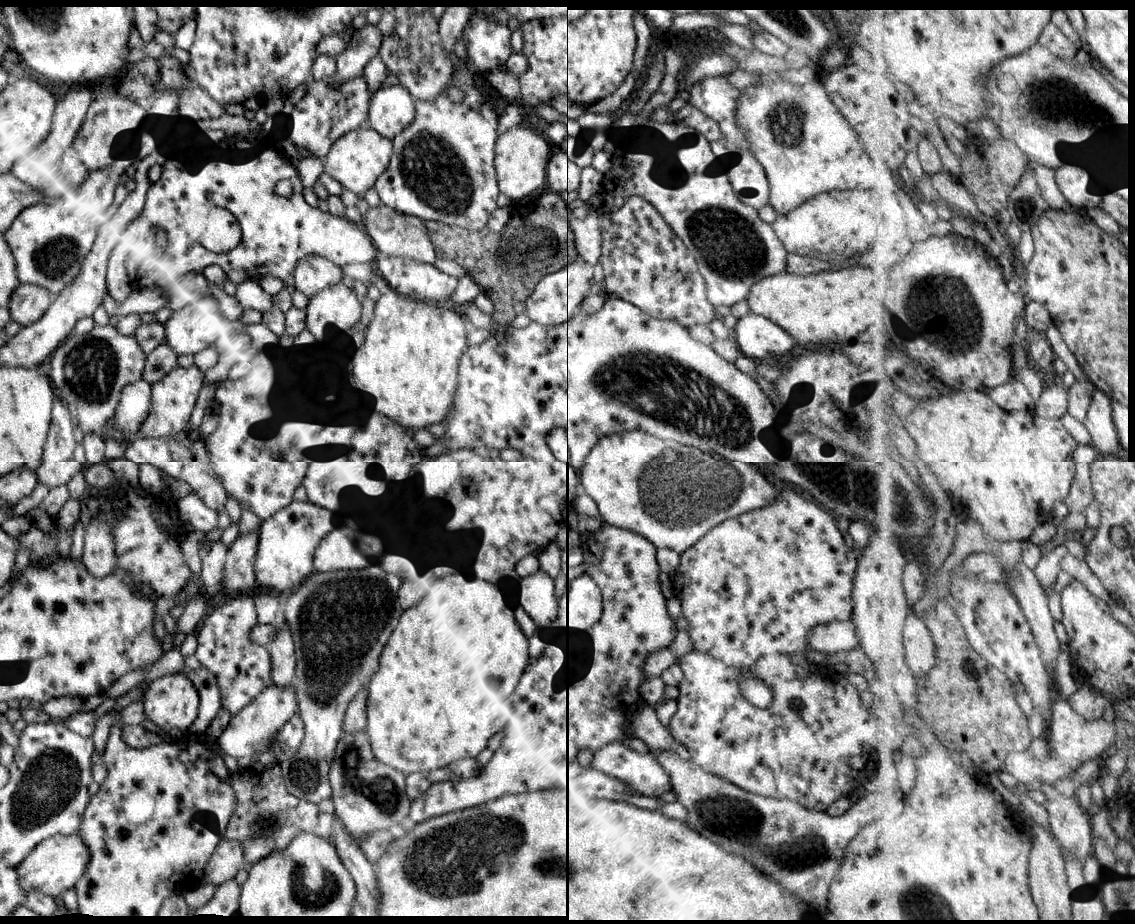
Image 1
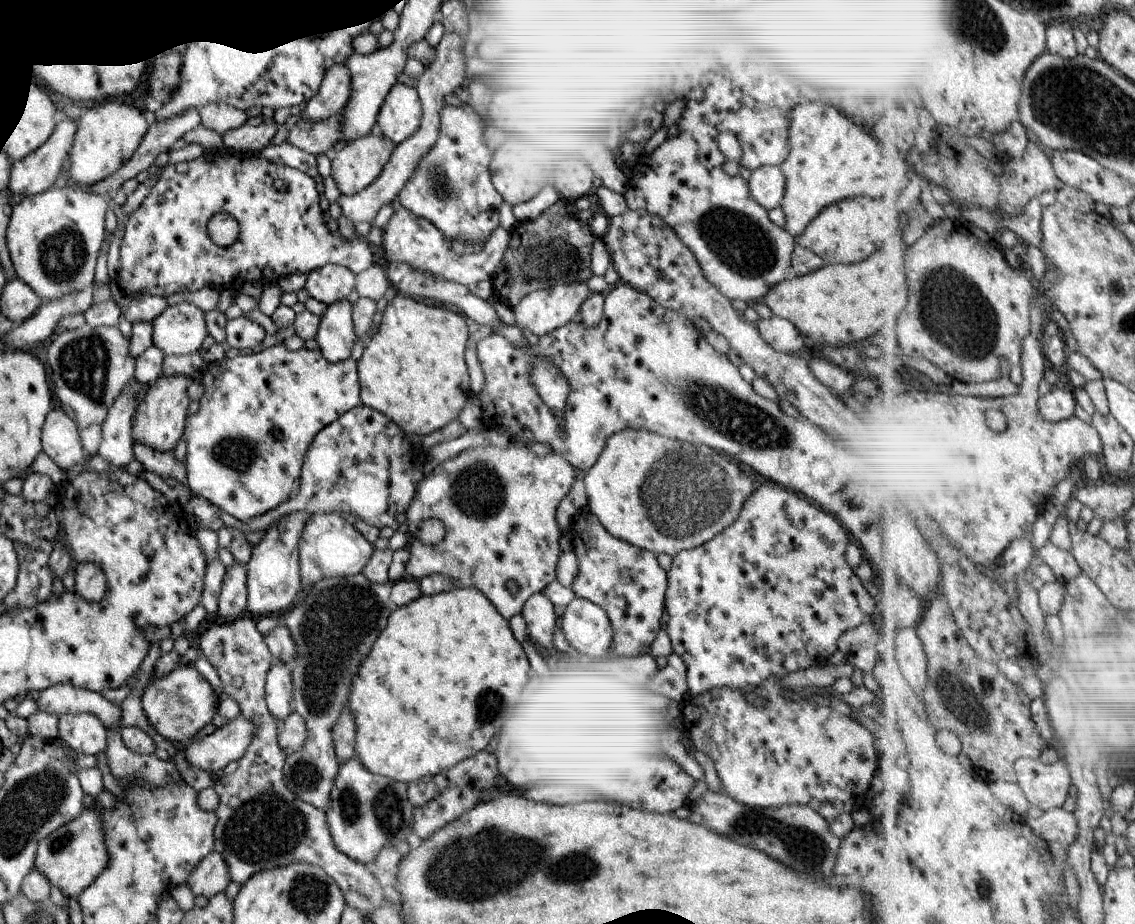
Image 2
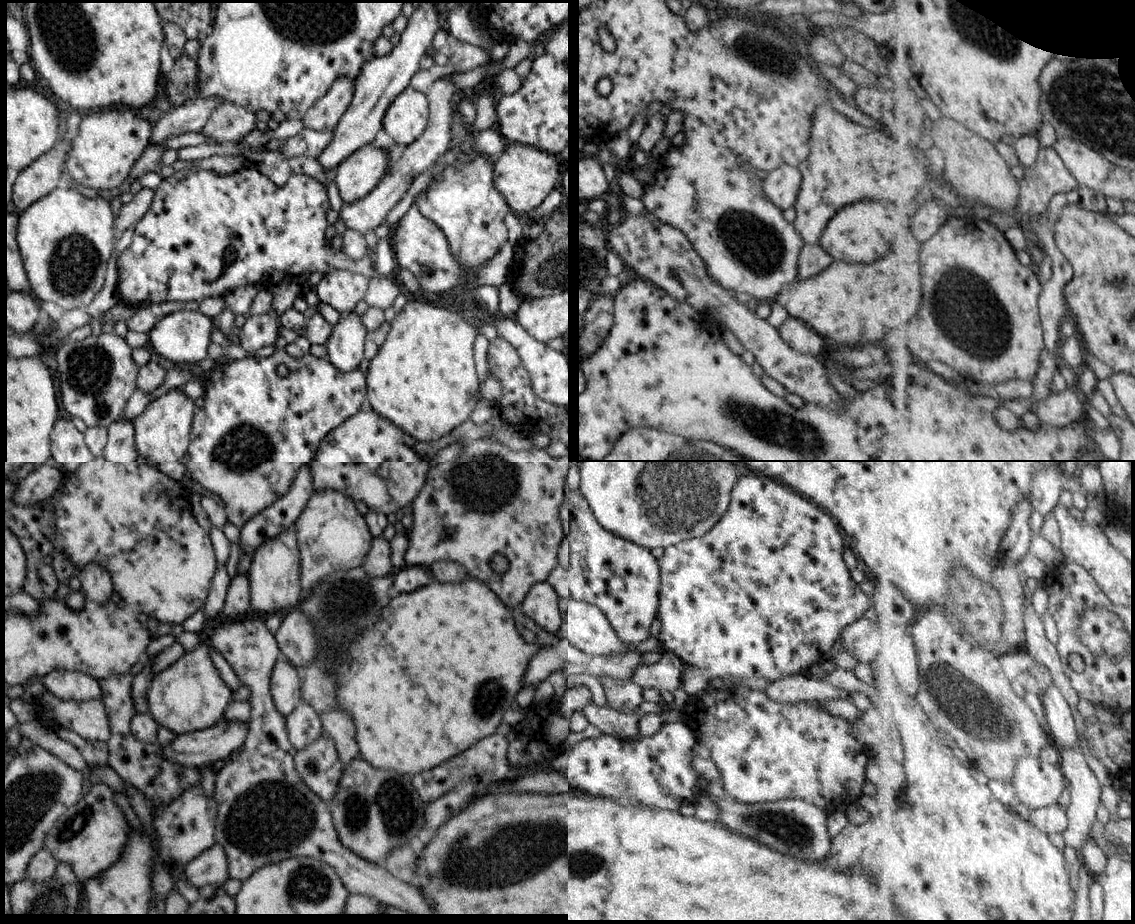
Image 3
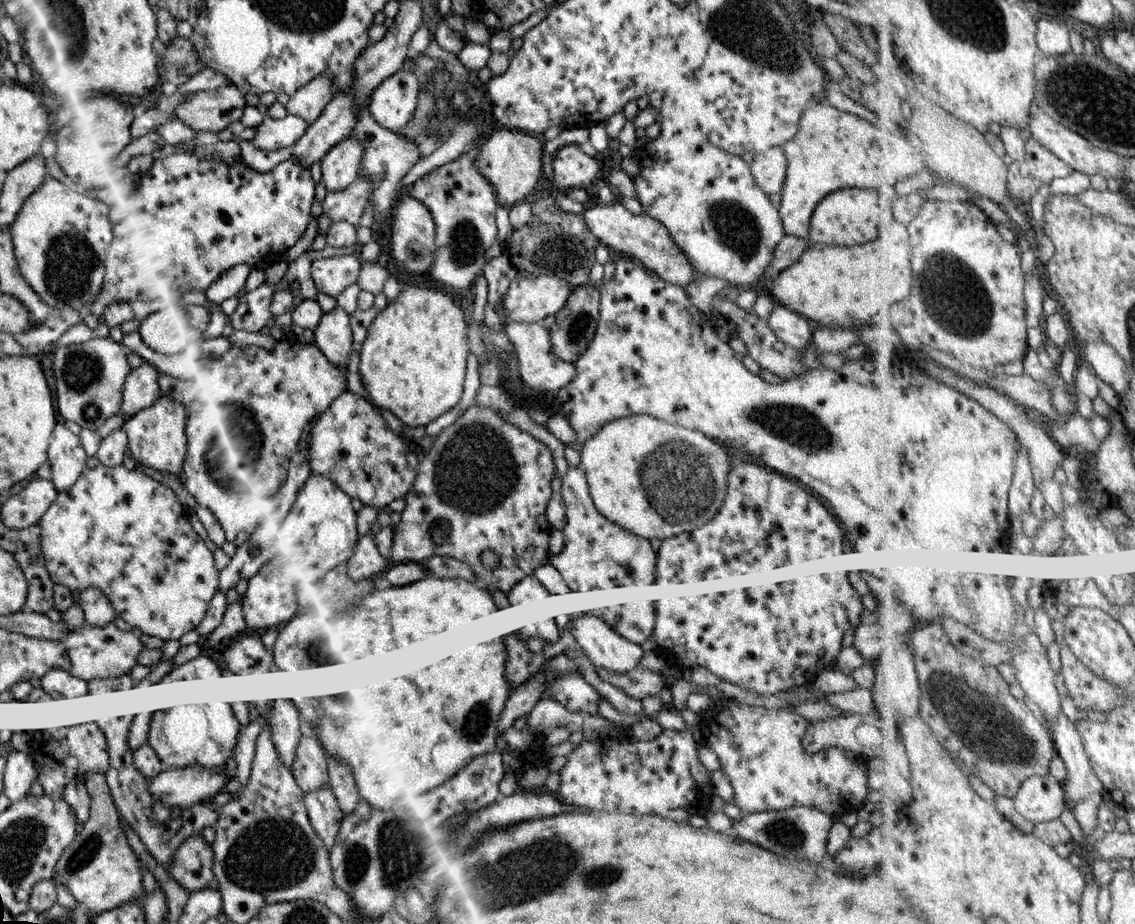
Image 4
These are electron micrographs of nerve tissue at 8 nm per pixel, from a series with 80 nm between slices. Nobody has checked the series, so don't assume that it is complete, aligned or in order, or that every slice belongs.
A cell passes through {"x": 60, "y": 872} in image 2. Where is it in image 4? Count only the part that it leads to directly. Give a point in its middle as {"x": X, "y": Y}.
{"x": 98, "y": 869}

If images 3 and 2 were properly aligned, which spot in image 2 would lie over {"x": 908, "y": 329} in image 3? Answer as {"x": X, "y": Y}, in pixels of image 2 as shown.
{"x": 897, "y": 332}

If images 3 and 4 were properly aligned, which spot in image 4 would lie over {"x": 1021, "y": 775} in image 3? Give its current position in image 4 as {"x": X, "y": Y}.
{"x": 1024, "y": 788}

